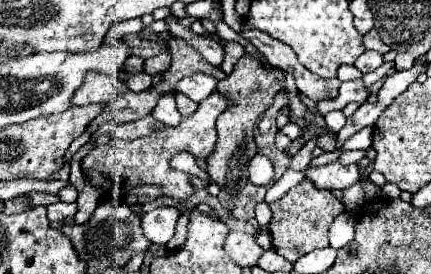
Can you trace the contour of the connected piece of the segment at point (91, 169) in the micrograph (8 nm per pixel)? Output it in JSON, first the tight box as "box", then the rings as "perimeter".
{"box":[82,93,228,201],"perimeter":[[[212,93],[206,101],[198,105],[196,113],[192,113],[190,117],[184,117],[182,123],[174,129],[162,127],[160,131],[154,131],[152,135],[134,139],[134,141],[110,139],[106,145],[92,149],[82,161],[82,173],[88,185],[101,189],[103,194],[107,194],[107,180],[114,185],[123,186],[121,188],[125,188],[125,194],[126,191],[138,185],[160,185],[162,195],[186,201],[194,193],[192,183],[188,183],[188,173],[176,173],[174,169],[168,169],[168,163],[176,153],[182,153],[182,151],[194,155],[196,159],[208,159],[216,147],[216,137],[218,137],[216,119],[226,107],[228,107],[228,99],[224,99],[220,93]]]}

